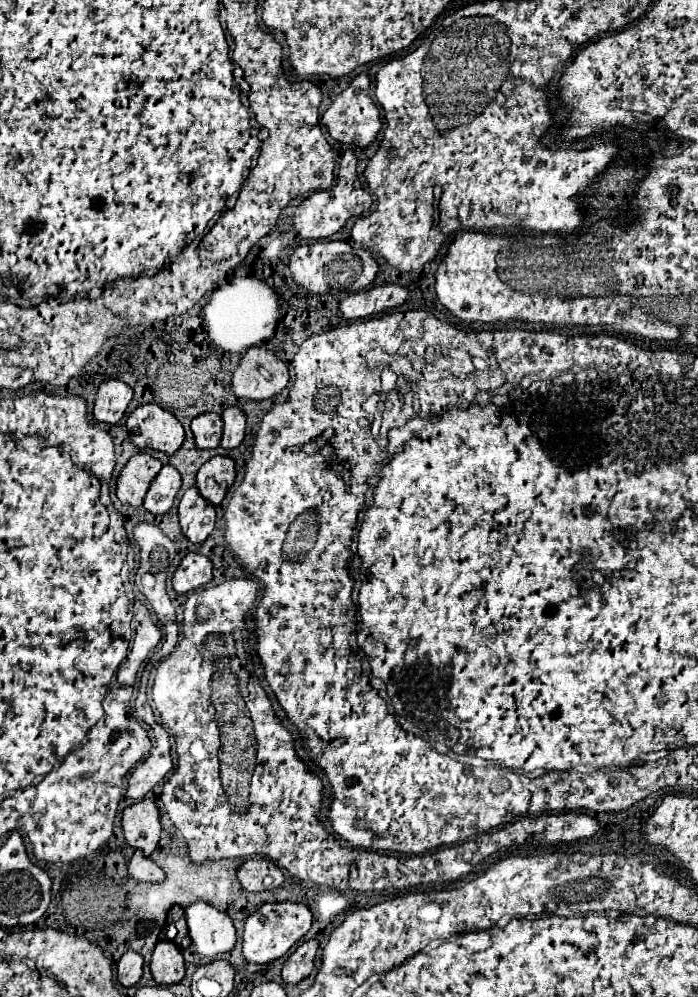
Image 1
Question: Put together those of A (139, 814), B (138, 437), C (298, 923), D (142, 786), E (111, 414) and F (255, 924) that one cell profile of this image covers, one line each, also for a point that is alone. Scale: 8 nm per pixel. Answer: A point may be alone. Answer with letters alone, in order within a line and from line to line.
A
B
C F
D
E

